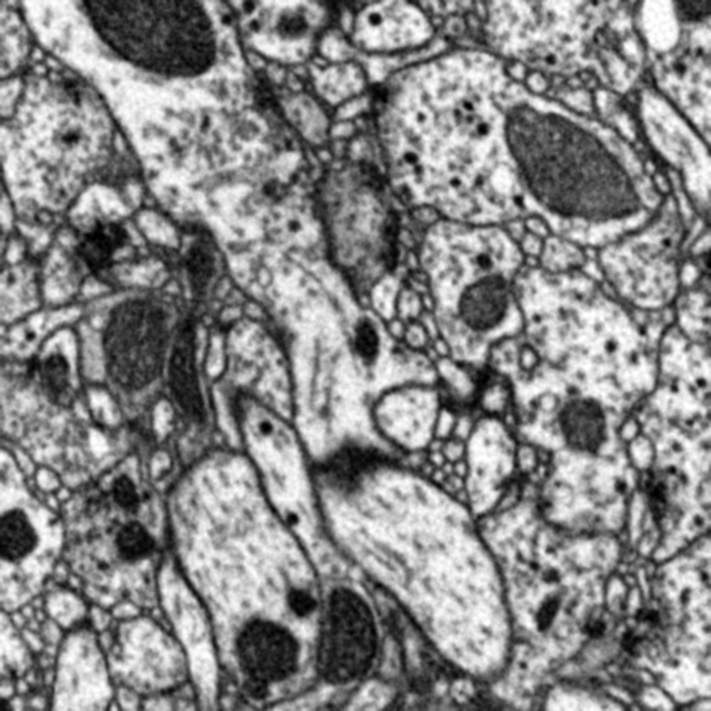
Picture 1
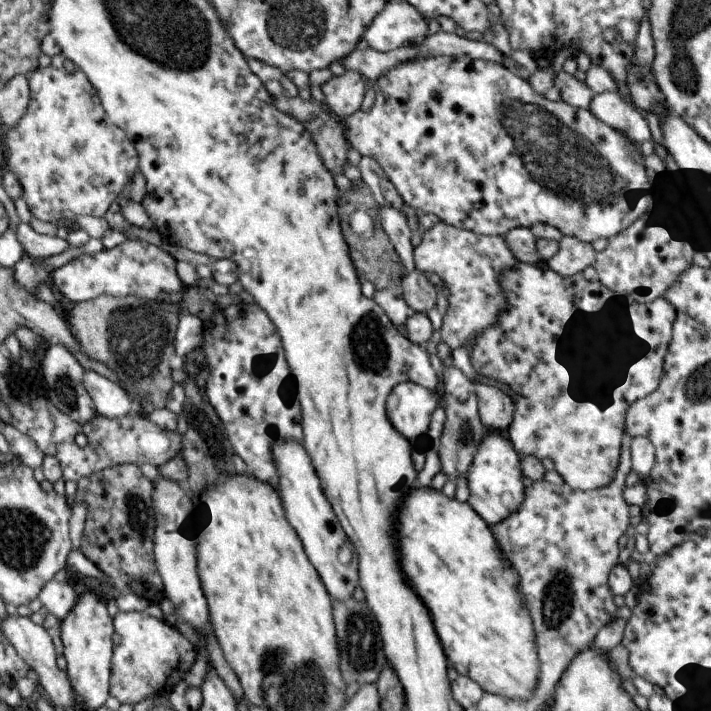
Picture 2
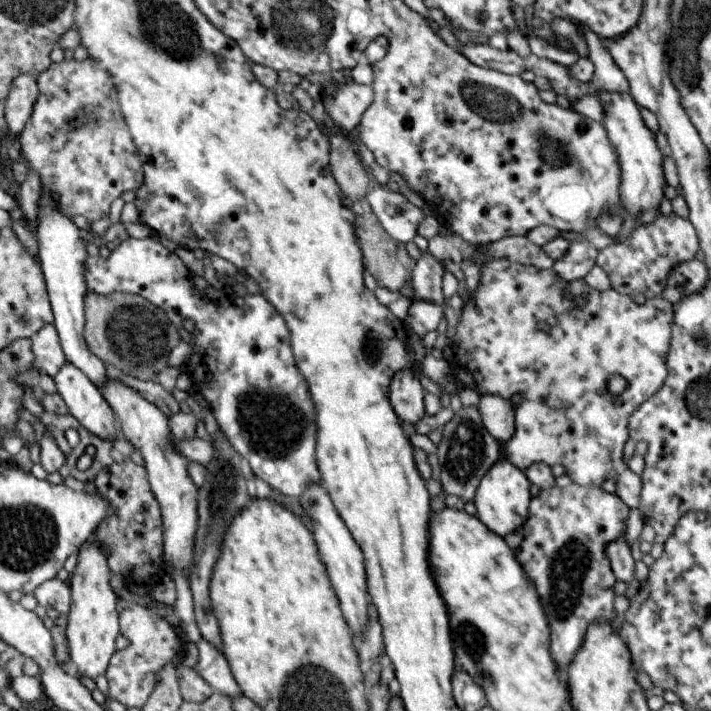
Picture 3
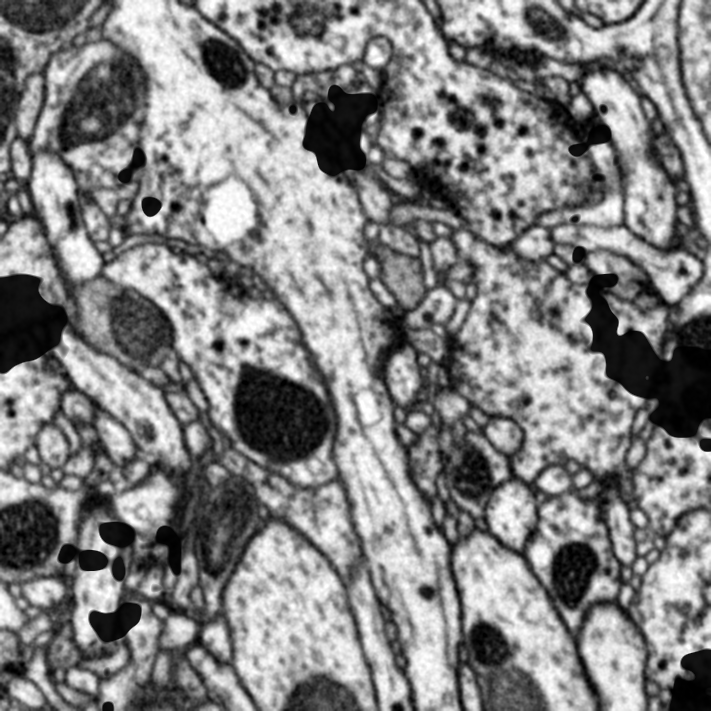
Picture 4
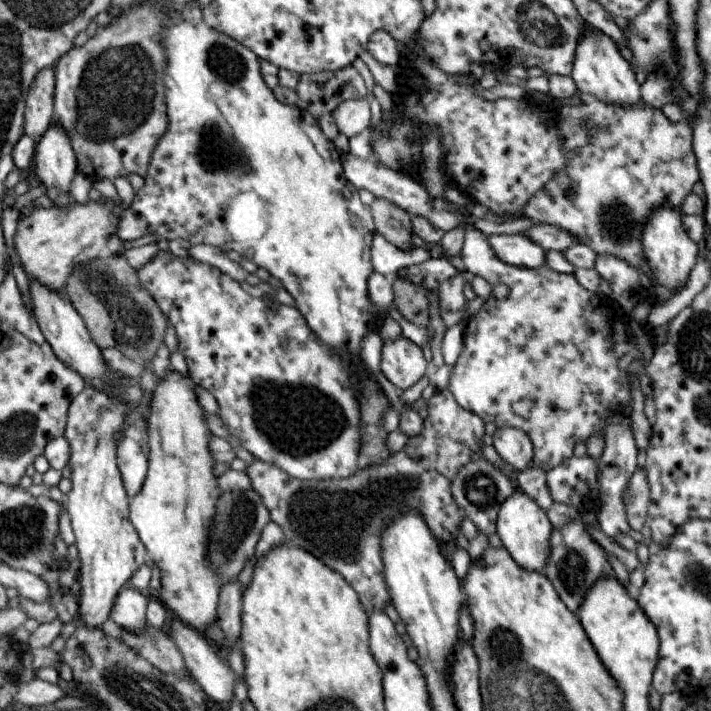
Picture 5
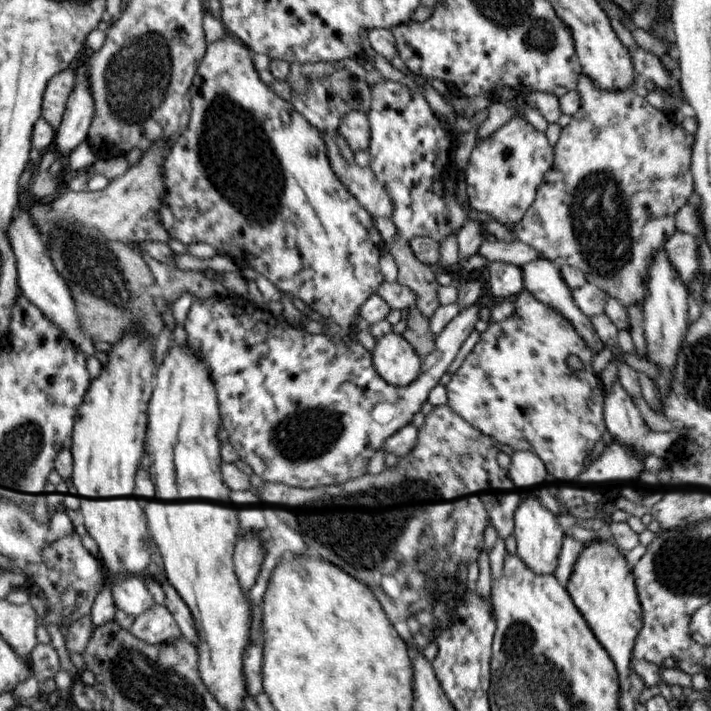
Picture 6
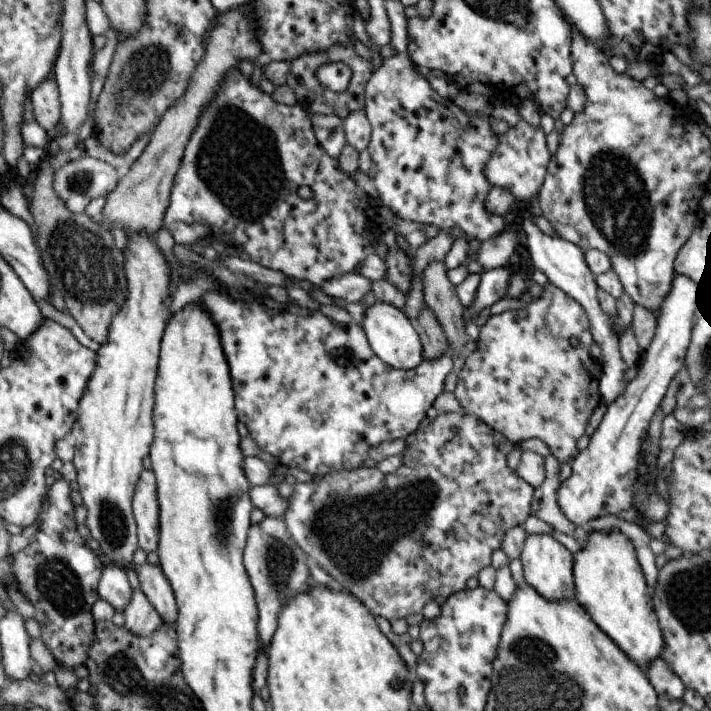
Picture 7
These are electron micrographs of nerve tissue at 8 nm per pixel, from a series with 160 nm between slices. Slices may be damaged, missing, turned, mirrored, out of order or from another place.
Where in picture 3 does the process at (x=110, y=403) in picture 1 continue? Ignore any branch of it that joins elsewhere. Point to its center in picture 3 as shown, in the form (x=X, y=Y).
(x=63, y=254)

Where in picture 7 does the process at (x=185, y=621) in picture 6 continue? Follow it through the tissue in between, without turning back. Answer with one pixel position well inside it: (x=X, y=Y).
(x=154, y=584)

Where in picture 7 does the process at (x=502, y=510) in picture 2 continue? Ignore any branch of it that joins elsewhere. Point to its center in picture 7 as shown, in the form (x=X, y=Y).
(x=548, y=566)

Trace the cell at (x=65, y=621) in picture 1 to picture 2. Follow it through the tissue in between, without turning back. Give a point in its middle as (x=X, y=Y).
(x=59, y=599)

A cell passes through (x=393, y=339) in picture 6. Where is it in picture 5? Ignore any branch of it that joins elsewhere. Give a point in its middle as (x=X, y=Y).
(x=403, y=362)

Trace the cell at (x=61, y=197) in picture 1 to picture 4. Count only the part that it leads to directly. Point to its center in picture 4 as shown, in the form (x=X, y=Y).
(x=95, y=103)

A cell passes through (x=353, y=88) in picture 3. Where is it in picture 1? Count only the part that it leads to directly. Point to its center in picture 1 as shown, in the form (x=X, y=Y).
(x=339, y=82)

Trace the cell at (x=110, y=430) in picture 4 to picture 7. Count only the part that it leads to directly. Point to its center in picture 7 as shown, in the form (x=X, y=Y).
(x=146, y=508)

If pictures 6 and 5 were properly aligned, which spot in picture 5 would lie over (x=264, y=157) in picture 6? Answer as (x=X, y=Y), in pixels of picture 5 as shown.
(x=258, y=154)

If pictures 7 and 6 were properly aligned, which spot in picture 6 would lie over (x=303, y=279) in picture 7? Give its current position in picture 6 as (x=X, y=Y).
(x=313, y=301)

